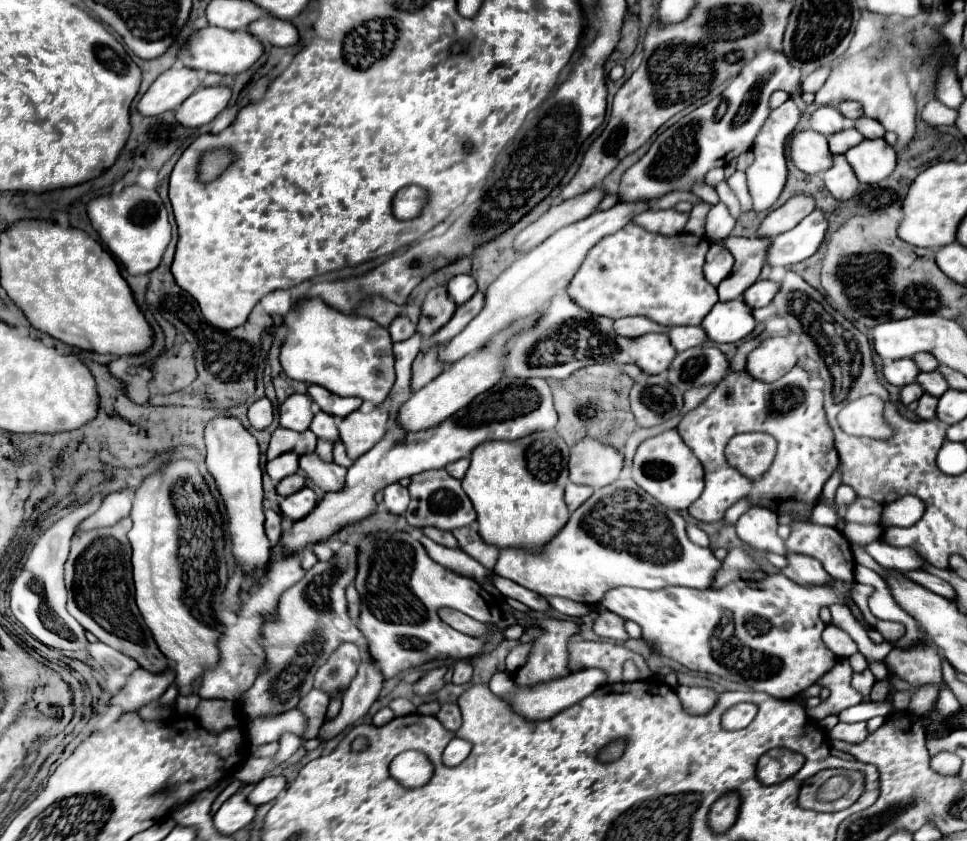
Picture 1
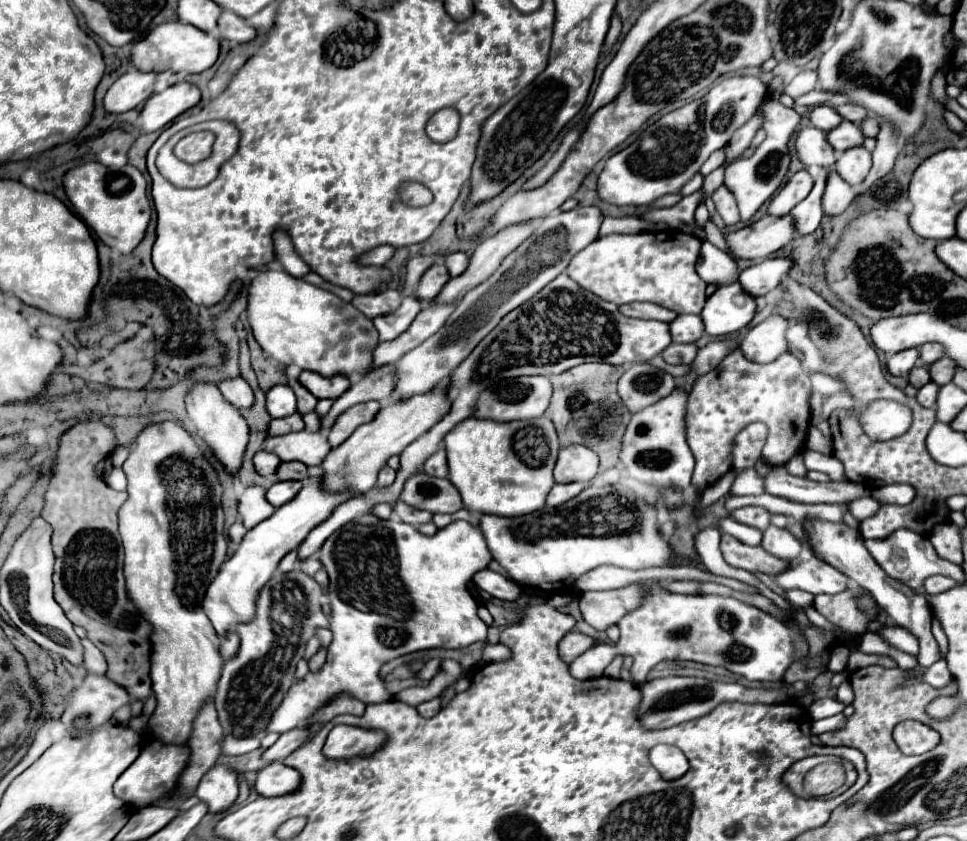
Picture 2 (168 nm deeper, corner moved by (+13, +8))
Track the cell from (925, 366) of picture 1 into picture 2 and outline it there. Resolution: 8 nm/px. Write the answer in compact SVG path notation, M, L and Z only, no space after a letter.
M924 344L920 346L920 360L930 366L934 364L936 360L940 360L944 356L944 350L942 350L942 344Z

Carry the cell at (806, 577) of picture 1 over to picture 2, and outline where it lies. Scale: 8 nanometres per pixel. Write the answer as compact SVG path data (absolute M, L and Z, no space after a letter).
M770 524L762 534L764 534L762 546L770 554L774 554L782 560L788 560L788 562L798 560L802 542L798 542L798 538L794 538L794 534L790 534L786 528L776 528L774 524Z

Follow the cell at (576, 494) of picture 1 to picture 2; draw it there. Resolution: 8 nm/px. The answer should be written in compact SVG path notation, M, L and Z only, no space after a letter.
M570 482L570 484L554 484L548 498L546 498L546 506L560 506L562 502L568 502L570 498L578 496L584 490L584 484L578 482Z

